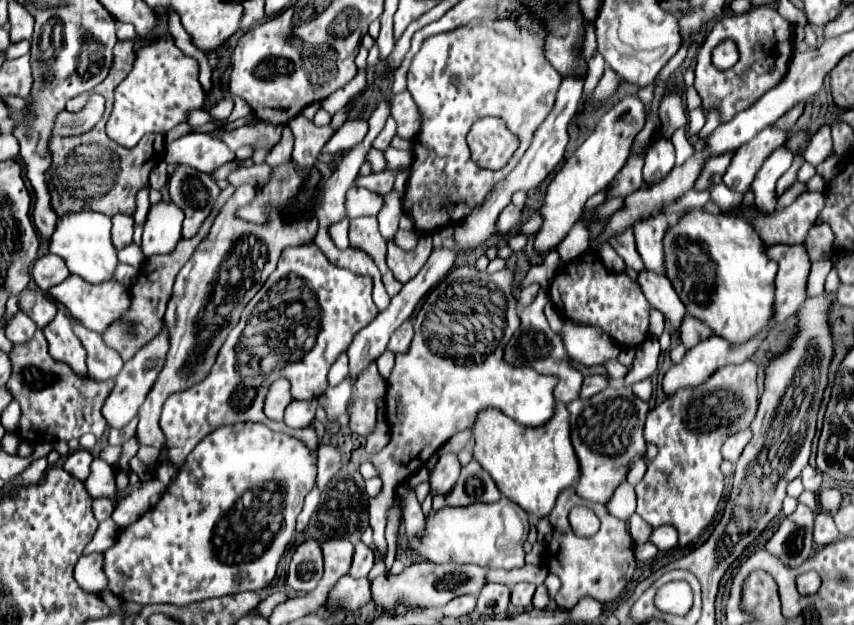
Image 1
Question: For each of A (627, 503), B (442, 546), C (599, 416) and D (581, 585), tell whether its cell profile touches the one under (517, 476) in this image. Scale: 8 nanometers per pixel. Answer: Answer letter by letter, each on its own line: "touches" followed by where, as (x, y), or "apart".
A: apart
B: touches (518, 505)
C: touches (573, 446)
D: touches (557, 499)

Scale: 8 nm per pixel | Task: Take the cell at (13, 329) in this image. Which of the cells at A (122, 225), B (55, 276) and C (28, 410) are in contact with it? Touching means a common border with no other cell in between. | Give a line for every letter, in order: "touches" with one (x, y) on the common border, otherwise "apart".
A: apart
B: apart
C: touches (29, 339)

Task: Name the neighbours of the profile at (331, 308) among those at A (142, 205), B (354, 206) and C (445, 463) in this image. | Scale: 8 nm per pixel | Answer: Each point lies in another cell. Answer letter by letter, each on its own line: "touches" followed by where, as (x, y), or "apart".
A: apart
B: apart
C: apart

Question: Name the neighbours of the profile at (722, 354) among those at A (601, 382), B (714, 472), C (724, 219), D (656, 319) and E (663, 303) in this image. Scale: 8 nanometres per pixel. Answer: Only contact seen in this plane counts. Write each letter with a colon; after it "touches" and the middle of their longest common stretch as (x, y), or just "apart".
A: apart
B: touches (709, 378)
C: touches (738, 345)
D: apart
E: apart

